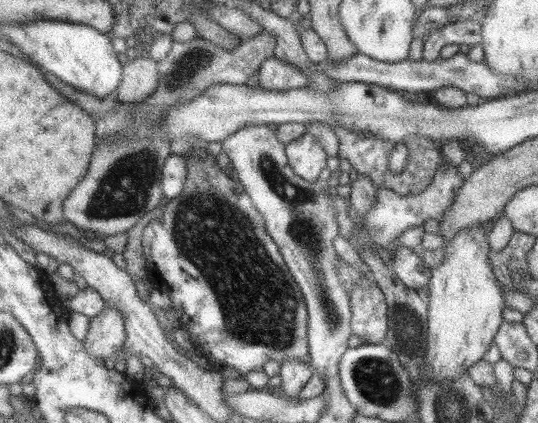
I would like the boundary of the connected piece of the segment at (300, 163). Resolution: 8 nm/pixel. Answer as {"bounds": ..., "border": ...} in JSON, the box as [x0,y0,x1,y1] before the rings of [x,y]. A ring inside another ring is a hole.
{"bounds":[284,134,327,182],"border":[[[311,134],[295,138],[284,147],[284,152],[296,176],[308,182],[319,181],[319,173],[326,168],[327,154]]]}

